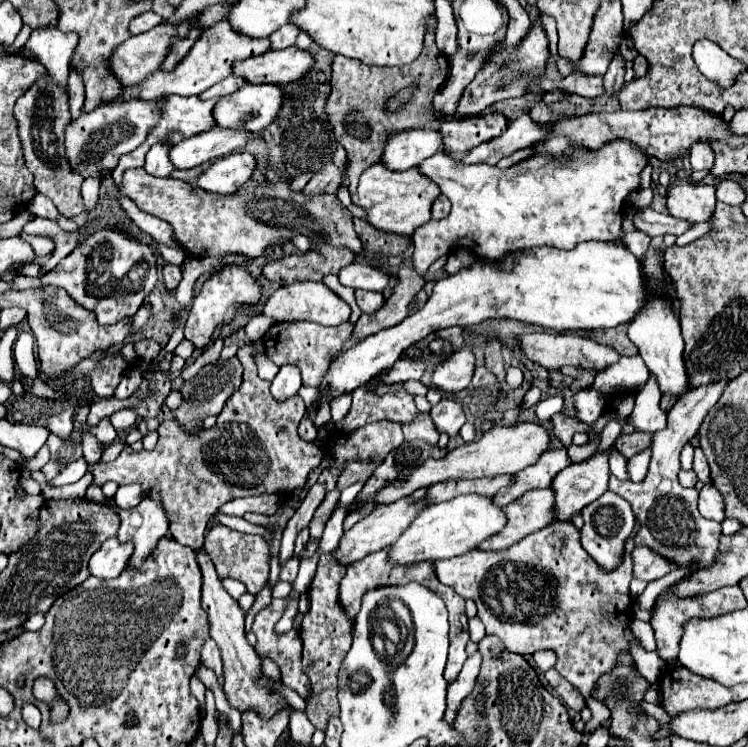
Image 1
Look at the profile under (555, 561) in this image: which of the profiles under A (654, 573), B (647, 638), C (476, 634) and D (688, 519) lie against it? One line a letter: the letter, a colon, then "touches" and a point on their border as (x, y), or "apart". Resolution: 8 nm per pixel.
A: touches (632, 560)
B: touches (631, 630)
C: touches (483, 624)
D: touches (638, 531)

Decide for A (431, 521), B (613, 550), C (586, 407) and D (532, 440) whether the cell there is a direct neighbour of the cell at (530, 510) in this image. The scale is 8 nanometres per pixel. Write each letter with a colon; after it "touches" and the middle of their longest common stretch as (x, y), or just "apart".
A: touches (498, 531)
B: apart
C: apart
D: apart

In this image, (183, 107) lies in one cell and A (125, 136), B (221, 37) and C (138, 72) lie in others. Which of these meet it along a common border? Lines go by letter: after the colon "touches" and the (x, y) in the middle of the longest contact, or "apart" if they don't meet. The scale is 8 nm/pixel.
A: touches (145, 138)
B: touches (177, 95)
C: apart

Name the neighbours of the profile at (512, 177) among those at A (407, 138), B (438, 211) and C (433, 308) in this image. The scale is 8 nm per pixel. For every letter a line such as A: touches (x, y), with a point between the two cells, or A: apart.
A: touches (428, 157)
B: touches (450, 210)
C: touches (589, 240)

